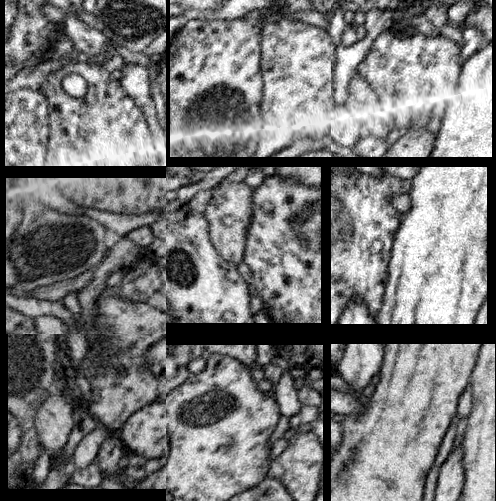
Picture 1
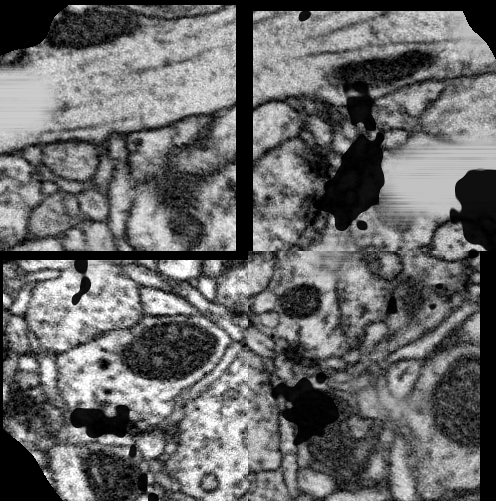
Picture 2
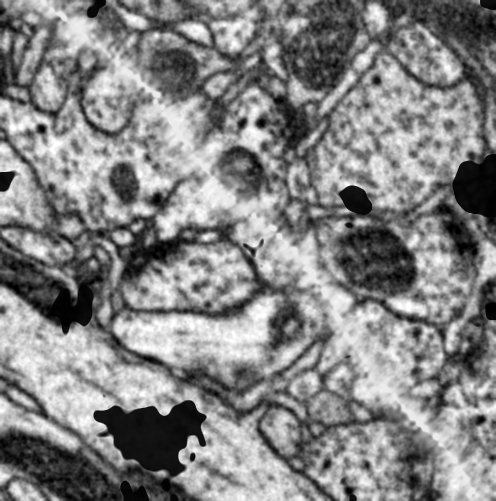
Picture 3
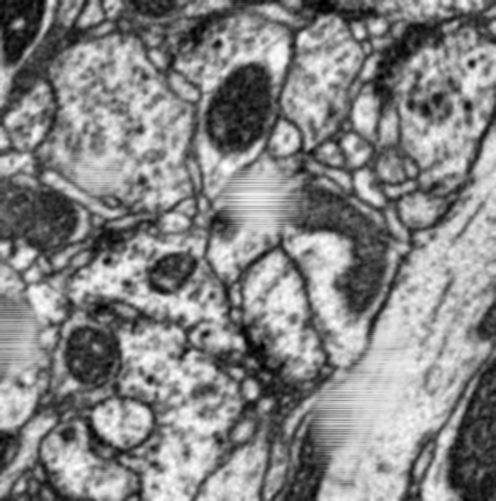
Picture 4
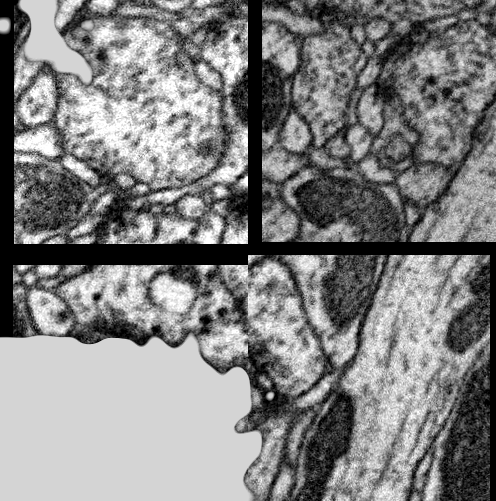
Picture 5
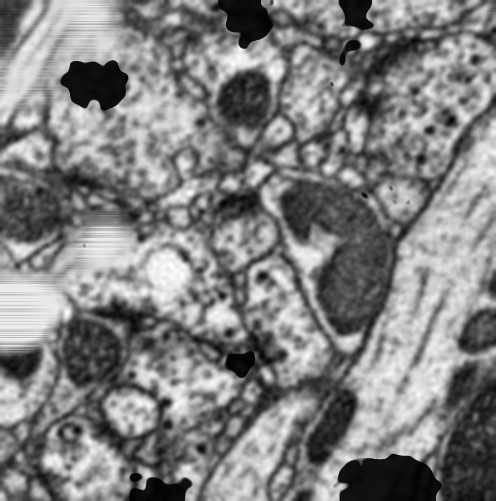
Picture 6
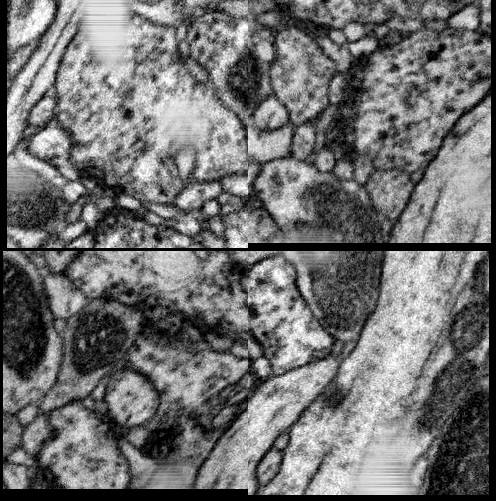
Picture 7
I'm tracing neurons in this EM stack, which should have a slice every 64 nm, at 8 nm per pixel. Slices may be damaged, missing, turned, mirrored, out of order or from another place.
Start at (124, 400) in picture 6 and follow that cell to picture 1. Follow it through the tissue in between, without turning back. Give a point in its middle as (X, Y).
(157, 430)

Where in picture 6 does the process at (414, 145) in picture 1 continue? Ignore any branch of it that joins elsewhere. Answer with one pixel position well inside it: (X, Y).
(403, 200)

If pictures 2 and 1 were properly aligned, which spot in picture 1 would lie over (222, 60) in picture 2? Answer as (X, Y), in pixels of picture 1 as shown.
(427, 356)

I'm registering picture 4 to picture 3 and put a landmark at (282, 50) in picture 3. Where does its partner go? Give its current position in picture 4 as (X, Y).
(50, 255)

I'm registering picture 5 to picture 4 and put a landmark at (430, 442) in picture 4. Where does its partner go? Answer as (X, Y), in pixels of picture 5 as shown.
(430, 443)

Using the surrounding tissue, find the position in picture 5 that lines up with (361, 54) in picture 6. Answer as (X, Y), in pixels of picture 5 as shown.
(368, 43)

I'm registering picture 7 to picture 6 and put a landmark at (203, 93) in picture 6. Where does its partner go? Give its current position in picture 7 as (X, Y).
(205, 76)

